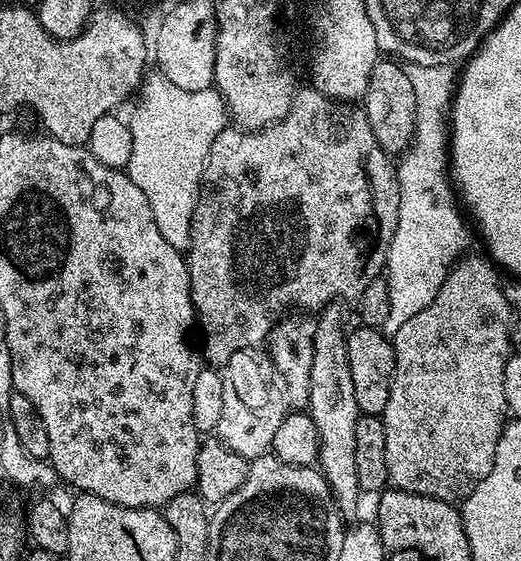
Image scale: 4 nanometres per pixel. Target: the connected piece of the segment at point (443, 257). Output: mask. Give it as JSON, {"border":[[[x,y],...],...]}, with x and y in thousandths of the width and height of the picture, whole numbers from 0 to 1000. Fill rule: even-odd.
{"border":[[[783,114],[781,123],[798,176],[798,235],[760,292],[768,358],[764,396],[756,403],[756,421],[749,424],[741,472],[749,560],[735,590],[745,595],[772,588],[774,576],[833,538],[848,503],[856,503],[860,487],[885,462],[883,435],[898,428],[898,414],[891,408],[893,380],[879,362],[864,312],[864,209],[879,155],[877,116]]]}

